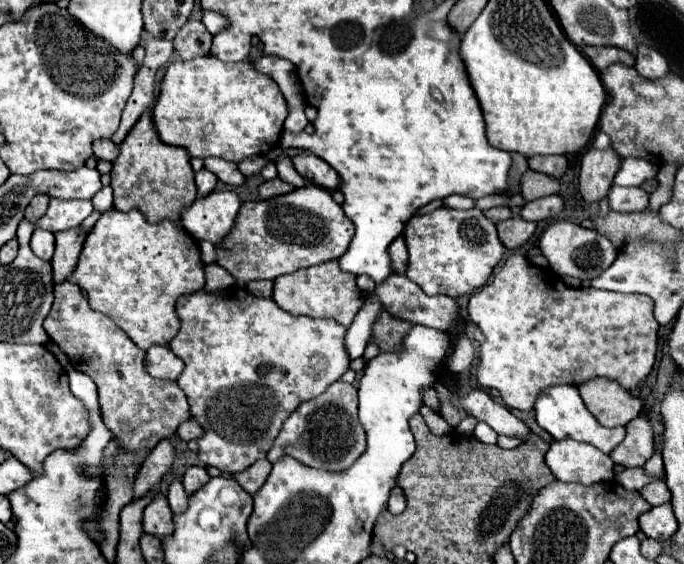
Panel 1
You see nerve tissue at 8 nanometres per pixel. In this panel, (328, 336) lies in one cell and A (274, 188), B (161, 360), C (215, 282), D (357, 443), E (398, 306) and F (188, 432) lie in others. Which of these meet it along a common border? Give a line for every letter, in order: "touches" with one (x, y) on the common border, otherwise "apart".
A: apart
B: touches (179, 359)
C: touches (217, 291)
D: touches (294, 411)
E: apart
F: touches (201, 427)

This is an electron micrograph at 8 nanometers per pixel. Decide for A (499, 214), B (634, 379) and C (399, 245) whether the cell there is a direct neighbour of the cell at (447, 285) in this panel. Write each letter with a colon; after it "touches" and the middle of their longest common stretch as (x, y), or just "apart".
A: touches (488, 218)
B: touches (478, 289)
C: touches (407, 253)

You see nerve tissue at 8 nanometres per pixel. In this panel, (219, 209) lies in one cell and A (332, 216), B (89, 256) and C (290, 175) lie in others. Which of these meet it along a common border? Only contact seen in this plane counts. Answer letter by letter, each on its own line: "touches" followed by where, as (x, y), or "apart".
A: touches (233, 226)
B: touches (189, 233)
C: apart

